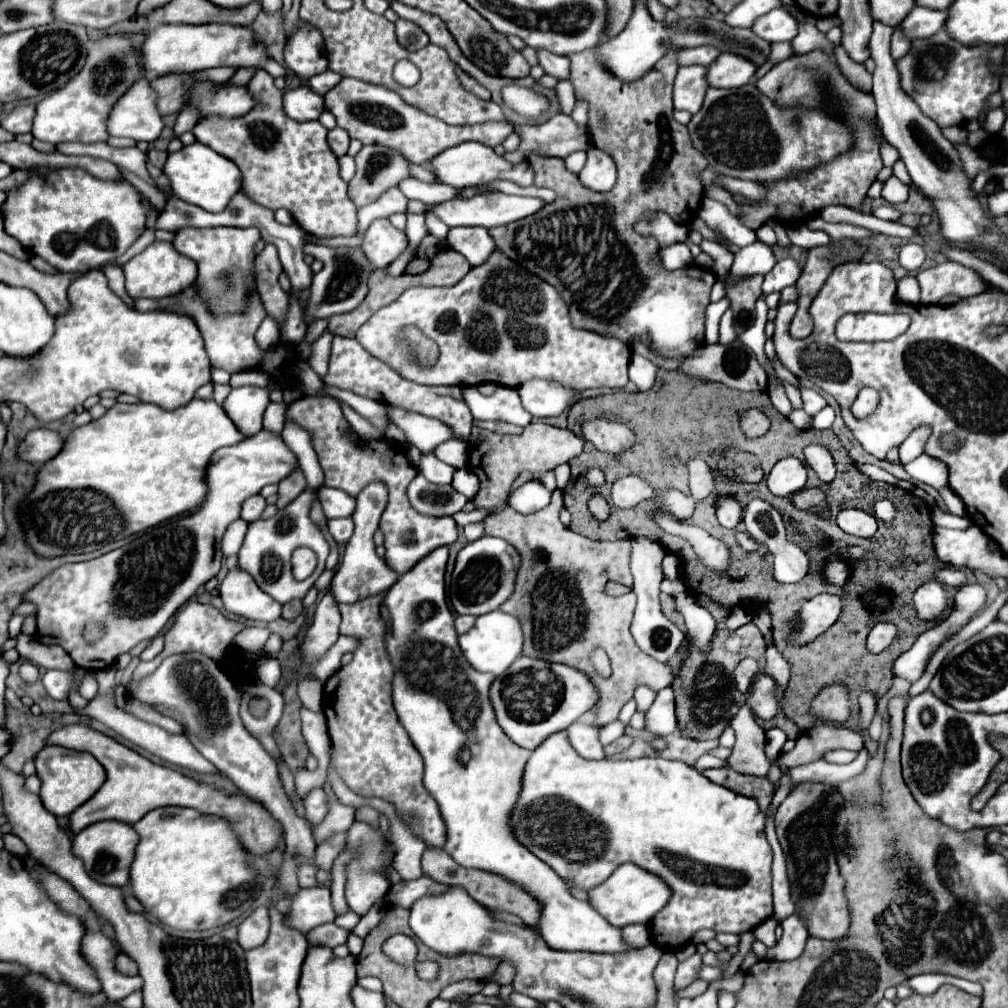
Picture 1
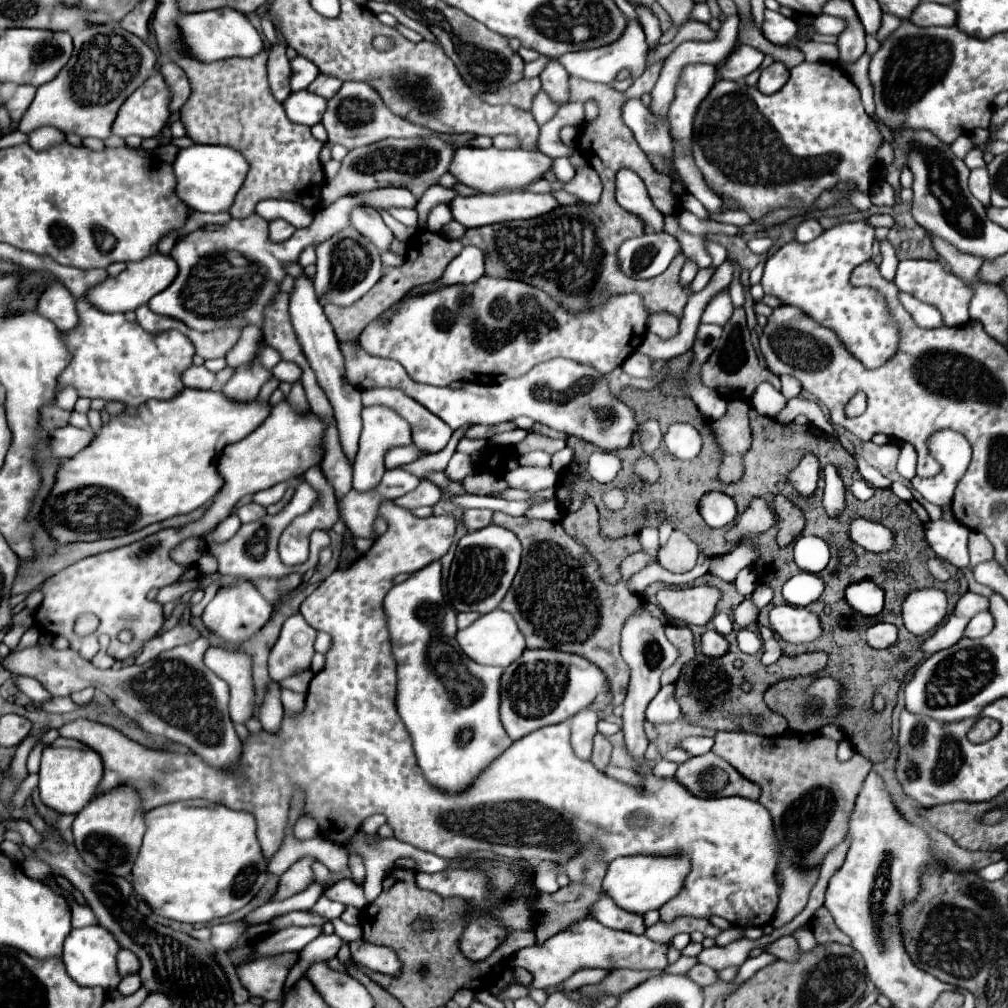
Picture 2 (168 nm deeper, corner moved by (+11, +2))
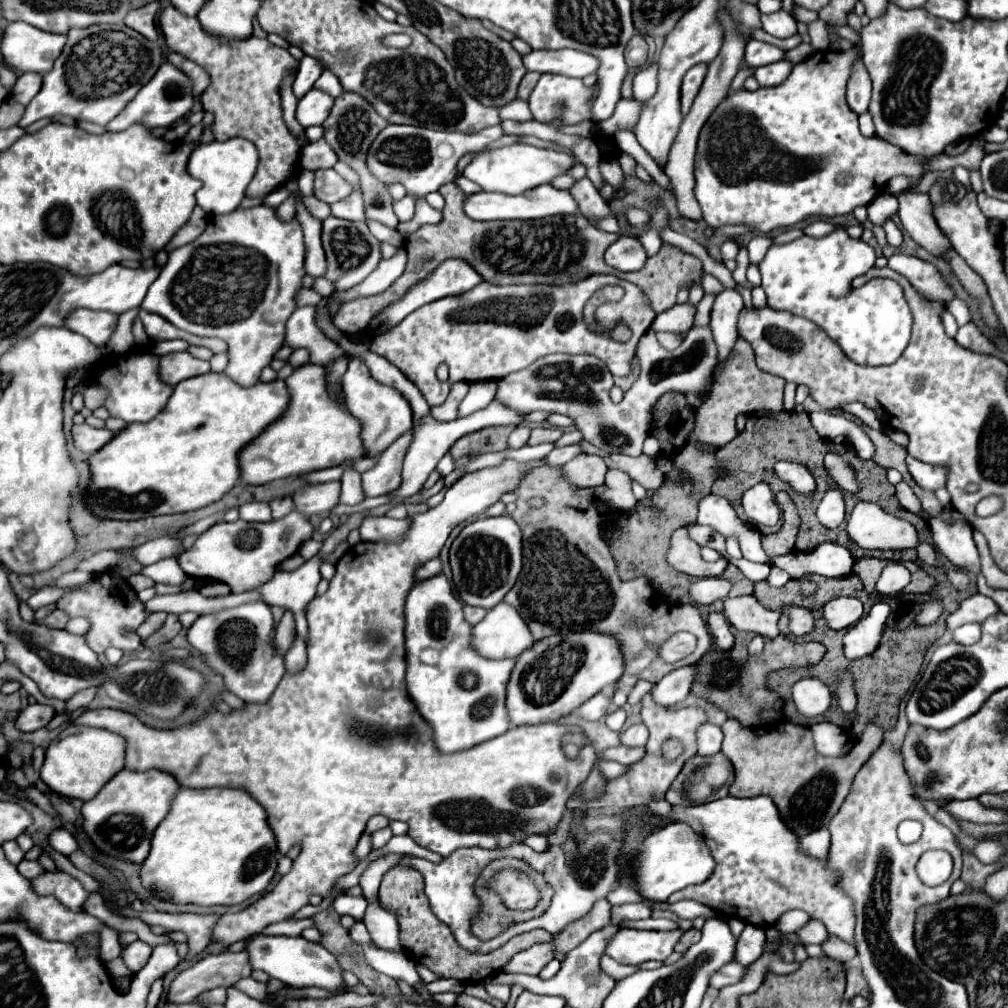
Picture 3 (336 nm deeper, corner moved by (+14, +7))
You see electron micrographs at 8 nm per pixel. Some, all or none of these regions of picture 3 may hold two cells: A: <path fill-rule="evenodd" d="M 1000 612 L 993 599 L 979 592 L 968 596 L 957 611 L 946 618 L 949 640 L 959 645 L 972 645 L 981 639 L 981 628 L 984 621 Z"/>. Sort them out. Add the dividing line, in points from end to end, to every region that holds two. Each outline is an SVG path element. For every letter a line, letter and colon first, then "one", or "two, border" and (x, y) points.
A: two, border (981, 625), (978, 622), (967, 622), (948, 633)

